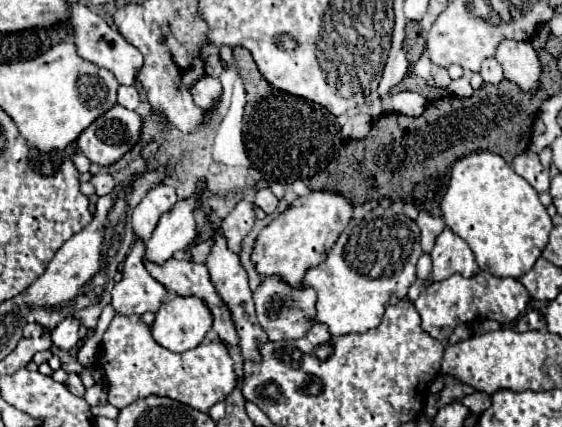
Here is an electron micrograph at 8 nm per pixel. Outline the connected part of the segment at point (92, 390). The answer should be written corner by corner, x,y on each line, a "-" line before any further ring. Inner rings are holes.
95,384
94,386
86,389
84,399
91,407
106,404
107,391
100,385

